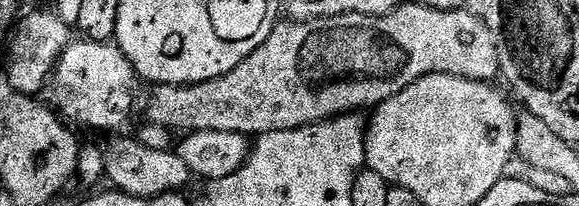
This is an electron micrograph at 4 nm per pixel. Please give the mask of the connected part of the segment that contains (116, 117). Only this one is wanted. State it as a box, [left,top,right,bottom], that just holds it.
[52,40,138,129]

